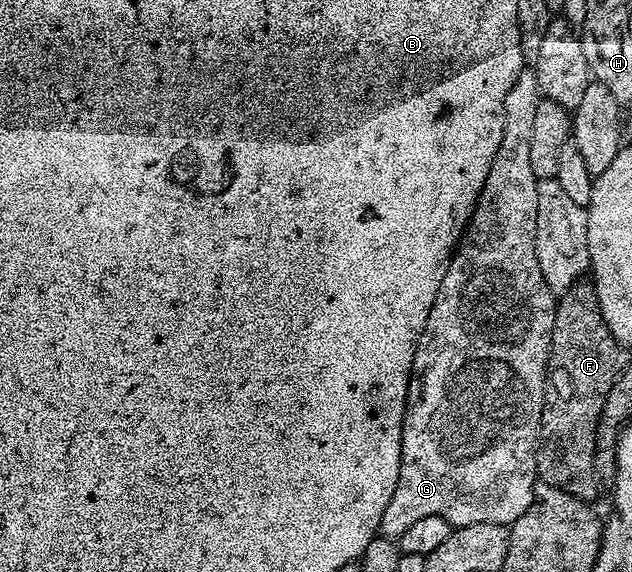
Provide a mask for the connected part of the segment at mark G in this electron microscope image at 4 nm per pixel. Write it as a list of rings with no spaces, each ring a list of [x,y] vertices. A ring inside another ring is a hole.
[[[525,66],[518,74],[518,78],[514,78],[514,86],[510,86],[510,94],[506,94],[502,142],[498,146],[498,154],[494,154],[490,174],[486,174],[486,186],[482,186],[482,194],[472,212],[472,219],[469,220],[467,228],[464,229],[464,235],[461,236],[460,242],[456,246],[456,252],[446,270],[446,278],[442,278],[438,298],[434,298],[434,306],[430,306],[430,318],[426,318],[426,326],[422,330],[420,344],[414,354],[412,377],[408,383],[408,405],[404,411],[400,477],[398,486],[394,486],[394,498],[390,498],[390,506],[386,506],[386,514],[382,514],[379,531],[381,536],[399,538],[411,524],[419,522],[421,518],[430,518],[430,514],[438,514],[438,518],[446,518],[446,522],[450,522],[453,528],[474,526],[475,524],[511,526],[532,505],[532,494],[538,483],[536,445],[540,438],[540,419],[544,409],[548,355],[552,352],[552,331],[558,303],[550,286],[546,286],[546,278],[542,278],[542,266],[538,266],[538,254],[536,253],[538,190],[536,189],[537,178],[534,169],[530,167],[530,137],[532,137],[534,127],[534,114],[538,110],[538,102],[541,98],[538,78],[535,77],[531,67]]]

